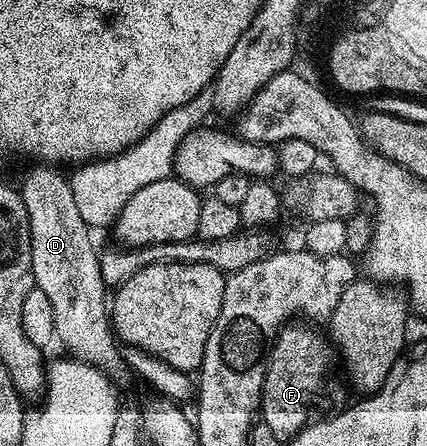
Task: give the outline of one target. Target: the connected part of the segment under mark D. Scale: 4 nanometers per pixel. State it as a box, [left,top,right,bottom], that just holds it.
[18,164,126,376]

